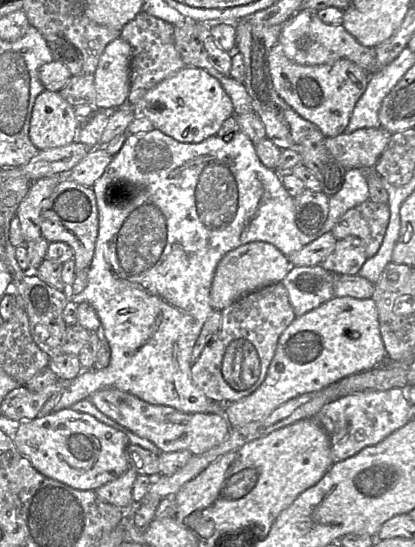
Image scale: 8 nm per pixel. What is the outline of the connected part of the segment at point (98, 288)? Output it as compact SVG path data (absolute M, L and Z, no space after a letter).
M157 129L130 134L119 152L113 156L102 176L92 186L97 201L98 236L94 256L88 269L88 284L80 294L74 295L70 299L77 305L82 302L87 302L95 309L101 322L101 335L108 341L111 349L110 363L105 369L100 371L83 370L60 393L59 400L53 408L53 412L68 409L73 404L88 399L93 393L99 390L114 388L130 393L150 404L170 406L184 413L224 414L224 404L214 402L207 398L196 387L191 377L191 353L193 347L204 323L214 311L210 304L210 290L218 263L228 252L254 241L268 242L288 257L321 235L331 232L346 211L369 199L369 189L366 179L367 171L353 168L347 169L342 188L336 194L329 196L329 213L323 227L317 233L307 235L297 226L294 200L284 188L281 182L281 174L262 164L256 154L254 142L242 131L238 130L234 134L228 133L223 138L219 138L218 135L210 136L198 143L179 142Z

